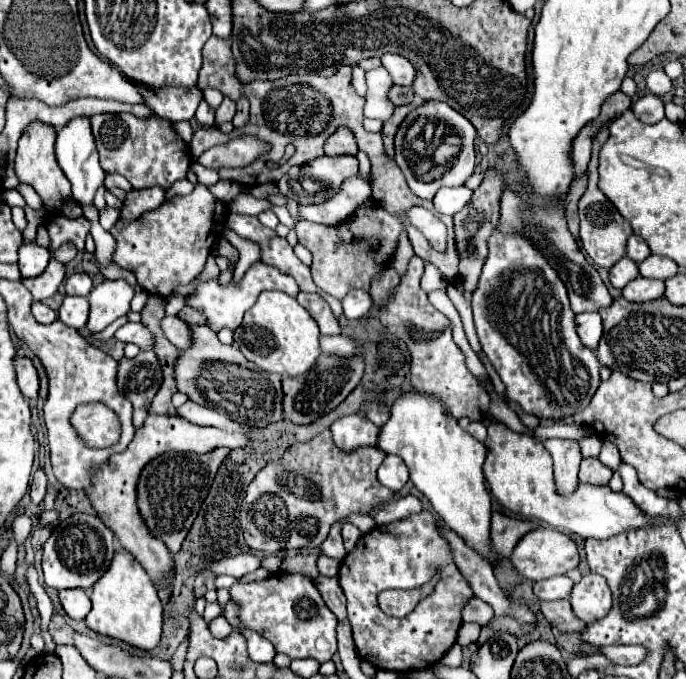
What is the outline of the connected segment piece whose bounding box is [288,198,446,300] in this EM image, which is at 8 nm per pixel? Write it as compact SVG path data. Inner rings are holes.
M288 198L288 212L296 220L296 234L298 242L304 244L312 252L312 278L318 288L328 292L330 296L342 300L352 288L370 290L370 284L376 276L382 274L386 262L392 260L398 248L398 236L406 232L406 224L416 226L422 230L430 246L438 252L446 252L446 226L444 222L426 208L414 206L408 212L390 214L386 208L372 204L372 206L358 206L350 218L346 218L338 226L314 224L298 216L300 204Z

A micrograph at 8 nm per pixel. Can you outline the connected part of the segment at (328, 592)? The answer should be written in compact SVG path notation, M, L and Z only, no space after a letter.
M318 576L314 582L316 582L316 588L322 594L326 606L334 612L338 622L344 622L348 618L348 614L346 614L346 598L344 598L344 592L342 592L342 588L338 584L338 578Z

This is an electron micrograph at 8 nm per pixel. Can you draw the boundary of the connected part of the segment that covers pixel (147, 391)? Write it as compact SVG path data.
M154 350L140 352L136 358L120 360L118 388L134 404L134 428L142 428L152 398L162 384L162 364Z

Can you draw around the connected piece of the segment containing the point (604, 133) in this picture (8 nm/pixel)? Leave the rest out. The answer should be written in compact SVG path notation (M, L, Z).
M604 126L604 128L600 128L600 132L594 138L592 158L590 158L590 164L588 164L588 188L578 202L578 216L580 216L580 240L582 240L584 250L594 260L594 264L608 270L626 254L626 240L632 236L632 228L620 216L616 206L598 188L598 152L604 146L606 140L608 140L608 128Z

